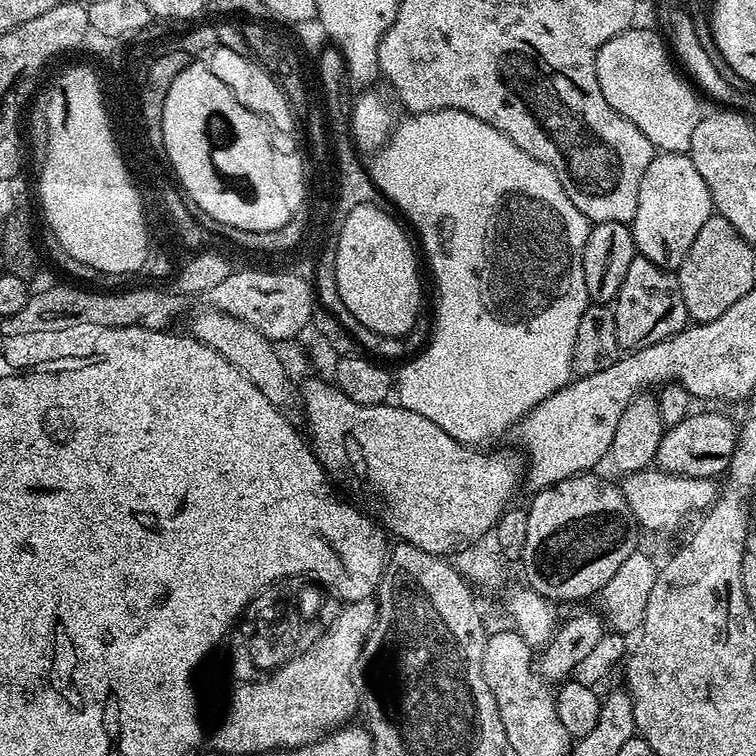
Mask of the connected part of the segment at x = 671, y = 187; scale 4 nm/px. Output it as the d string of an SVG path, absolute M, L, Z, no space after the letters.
M660 152L653 155L646 174L642 174L642 186L638 186L638 210L630 221L632 237L637 253L645 256L654 266L669 270L679 269L686 258L698 230L706 218L714 215L710 190L698 174L691 155L682 152Z

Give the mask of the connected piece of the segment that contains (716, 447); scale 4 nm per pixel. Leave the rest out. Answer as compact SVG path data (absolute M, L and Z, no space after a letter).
M700 412L689 414L684 420L669 427L665 431L662 442L658 446L655 463L660 464L661 473L672 472L675 476L689 476L690 478L719 477L730 464L730 456L736 451L739 427L732 419L722 417L718 412Z

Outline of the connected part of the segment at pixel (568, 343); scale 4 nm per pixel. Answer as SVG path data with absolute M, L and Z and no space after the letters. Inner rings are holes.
M447 108L447 109L446 109L446 110L438 110L438 111L428 111L428 112L420 112L420 113L413 113L413 114L410 114L410 115L407 115L407 116L406 116L406 119L404 119L404 120L403 120L403 121L402 121L402 122L401 122L401 123L400 123L400 121L399 121L399 122L398 122L398 123L397 123L397 124L396 124L396 125L395 125L395 128L394 128L394 129L393 129L393 133L392 133L392 134L391 134L391 135L390 135L390 137L389 137L389 140L388 140L388 143L387 143L387 144L385 144L385 145L384 145L384 146L383 146L383 148L381 148L381 149L380 149L380 151L379 151L379 152L378 152L378 153L377 153L377 154L376 154L376 155L375 155L375 156L374 156L374 157L373 157L373 158L372 158L372 159L371 159L371 160L373 160L373 162L372 162L372 168L371 168L371 166L370 166L370 167L369 167L369 170L368 170L368 174L369 174L369 177L370 177L370 180L371 180L371 183L372 183L372 184L373 184L373 187L374 187L374 188L376 188L376 187L377 187L377 188L378 188L378 189L379 189L379 190L380 190L380 191L381 191L381 192L382 192L382 193L383 193L383 194L384 194L384 195L385 195L385 196L386 196L386 197L387 197L387 198L388 198L388 199L389 199L389 200L390 200L390 201L391 201L391 202L392 202L392 203L394 203L394 204L397 204L397 206L398 206L398 207L400 207L400 208L401 208L401 210L402 210L402 211L404 211L404 212L405 212L405 214L406 214L406 215L408 215L408 220L409 220L409 221L408 221L408 220L407 220L407 223L408 223L408 224L409 224L409 225L411 225L411 224L410 224L410 223L412 223L412 224L413 224L413 226L414 226L414 227L416 227L416 232L417 232L417 234L418 234L418 235L420 235L420 244L421 244L421 245L420 245L420 244L419 244L419 247L420 247L420 248L421 248L421 249L422 249L422 252L423 252L423 248L422 248L422 247L424 247L424 252L425 252L425 254L426 254L426 255L428 255L428 264L429 264L429 266L430 266L430 267L432 267L432 276L433 276L433 278L434 278L434 279L436 279L436 292L437 292L437 294L438 294L438 295L440 295L440 301L438 301L438 302L437 302L437 304L436 304L436 324L435 324L435 320L434 320L434 327L433 327L433 328L432 328L432 329L431 329L431 332L430 332L430 339L429 339L429 341L428 341L428 343L427 343L427 345L426 345L426 347L425 347L425 348L424 348L424 349L423 349L423 351L421 351L421 352L420 352L420 353L419 353L419 354L416 354L416 357L414 357L414 358L413 358L413 360L412 360L412 361L410 361L410 362L409 362L409 364L408 364L408 365L406 365L406 366L405 366L405 368L404 368L404 369L402 369L402 370L401 370L401 372L400 372L400 376L399 376L399 372L398 372L398 403L399 403L399 404L401 404L401 405L402 405L402 406L403 406L403 407L404 407L404 408L405 408L405 409L406 409L406 410L414 410L414 414L422 414L422 415L424 415L424 416L425 416L425 418L430 418L430 422L435 422L435 423L436 423L436 425L437 425L437 426L442 426L442 430L446 430L446 434L450 434L450 438L454 438L454 439L455 439L455 440L457 440L457 442L458 442L458 443L460 443L460 444L466 444L466 445L469 445L469 446L480 446L480 445L483 445L483 444L480 444L480 443L482 443L482 442L483 442L483 440L492 440L492 439L494 439L494 438L495 438L495 436L500 436L500 435L502 435L502 434L503 434L503 432L504 432L504 431L506 431L506 430L507 430L507 428L508 428L508 431L509 431L509 429L511 429L511 428L512 428L512 427L513 427L513 426L515 426L515 425L516 425L516 423L518 423L518 421L519 421L519 420L521 420L521 419L522 419L522 418L523 418L523 417L524 417L524 415L526 415L526 414L527 414L527 413L528 413L528 411L529 411L529 410L530 410L530 409L532 409L532 408L533 408L533 407L534 407L534 406L538 406L538 402L542 402L542 401L543 401L543 400L545 400L545 399L546 399L546 398L550 398L550 394L554 394L554 393L555 393L555 392L557 392L557 391L558 391L558 389L559 389L559 388L565 388L565 386L566 386L566 385L568 385L568 384L569 384L569 382L570 382L570 381L571 381L571 380L572 380L572 379L573 379L573 376L574 376L574 373L573 373L573 371L572 371L572 355L573 355L573 354L574 354L574 338L575 338L575 337L577 337L577 335L578 335L578 322L582 322L582 314L583 314L583 313L584 313L584 312L585 312L585 311L586 311L586 309L587 309L587 308L588 308L588 305L589 305L589 303L590 303L590 301L589 301L589 298L588 298L588 291L587 291L587 290L586 290L586 274L585 274L585 273L584 273L584 263L583 263L583 262L582 262L582 252L583 252L583 251L585 251L585 250L586 250L586 238L587 238L587 237L588 237L588 229L589 229L589 227L590 227L590 222L589 222L589 220L587 220L587 219L586 219L586 218L585 218L585 217L584 217L584 216L583 216L583 214L582 214L582 213L581 213L581 212L580 212L580 211L579 211L579 210L578 210L578 206L574 206L574 202L570 202L570 198L569 198L569 197L568 197L568 195L567 195L567 194L566 194L566 190L565 190L565 189L564 189L564 187L563 187L563 186L562 186L562 182L558 182L558 174L554 174L554 170L550 170L550 166L546 166L546 165L545 165L545 164L543 164L543 163L542 163L542 162L538 162L538 158L530 158L530 154L526 154L526 150L518 150L518 146L514 146L514 142L510 142L510 138L506 138L506 134L502 134L502 133L501 133L501 132L499 132L499 131L498 131L498 130L494 130L494 126L490 126L490 125L489 125L489 124L487 124L487 123L486 123L486 122L482 122L482 121L481 121L481 120L479 120L479 119L478 119L478 118L474 118L474 117L473 117L473 116L471 116L471 115L470 115L470 114L466 114L466 112L465 112L465 111L458 111L458 110L454 110L454 109L453 109L453 108ZM436 400L502 400L502 402L436 402Z

